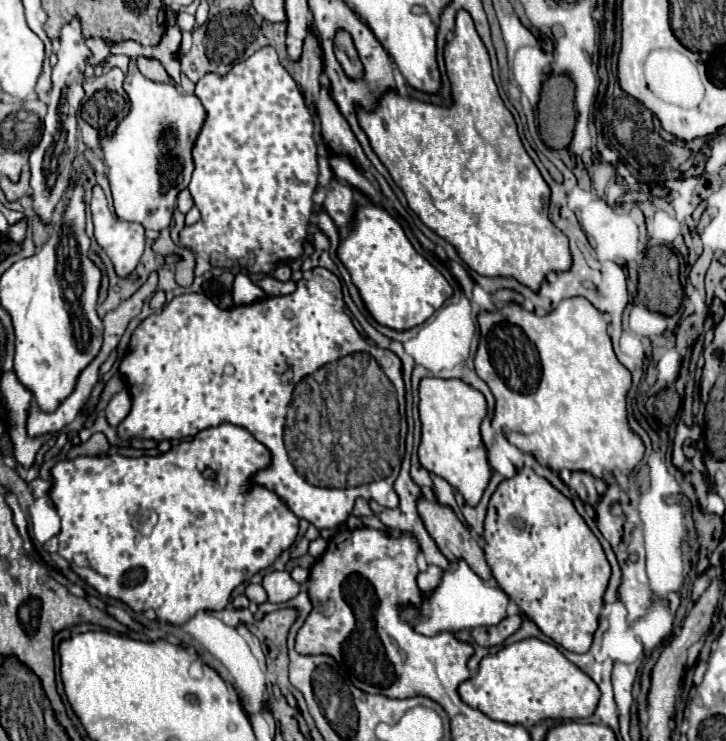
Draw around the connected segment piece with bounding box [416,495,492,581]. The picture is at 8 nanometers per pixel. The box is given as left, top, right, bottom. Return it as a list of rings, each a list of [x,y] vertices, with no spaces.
[[[424,495],[416,501],[418,513],[436,541],[438,549],[444,553],[448,561],[456,561],[456,557],[464,557],[464,561],[470,565],[474,573],[480,573],[480,577],[490,579],[490,567],[484,559],[482,547],[472,539],[466,525],[460,523],[452,507],[442,505],[440,501],[428,501]]]

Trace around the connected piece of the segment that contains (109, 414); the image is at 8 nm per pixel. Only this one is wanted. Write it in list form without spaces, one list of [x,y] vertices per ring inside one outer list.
[[[122,389],[120,393],[116,393],[112,397],[112,401],[106,407],[106,419],[108,419],[108,423],[112,427],[118,427],[126,419],[126,415],[130,413],[130,409],[132,409],[130,393],[128,393],[128,389]]]

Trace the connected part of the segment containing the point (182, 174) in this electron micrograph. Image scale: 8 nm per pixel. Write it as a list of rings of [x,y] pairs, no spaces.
[[[132,61],[124,91],[130,99],[128,115],[112,135],[100,135],[100,151],[108,167],[108,181],[116,215],[126,221],[140,221],[146,229],[166,229],[172,221],[176,197],[188,187],[194,161],[192,147],[204,125],[206,113],[196,95],[184,95],[174,83],[146,79]]]

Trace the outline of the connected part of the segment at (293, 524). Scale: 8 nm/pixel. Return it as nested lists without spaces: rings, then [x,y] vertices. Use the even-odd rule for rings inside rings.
[[[222,423],[218,427],[200,431],[192,441],[182,441],[180,445],[174,445],[168,453],[160,455],[160,457],[138,457],[138,459],[130,459],[130,457],[122,457],[118,453],[106,453],[106,455],[98,455],[98,457],[76,457],[72,461],[60,461],[56,463],[56,467],[52,469],[52,491],[50,491],[50,499],[56,503],[56,511],[62,519],[62,531],[58,535],[54,535],[50,541],[44,543],[44,549],[48,553],[58,553],[62,555],[68,563],[72,563],[76,553],[84,553],[88,557],[88,567],[74,567],[74,571],[88,583],[92,585],[100,595],[118,599],[122,603],[126,603],[132,611],[144,613],[146,609],[156,609],[158,617],[162,621],[168,621],[172,625],[184,625],[188,619],[192,619],[198,611],[222,611],[228,601],[230,601],[230,593],[240,585],[240,583],[248,583],[252,579],[252,575],[256,575],[258,571],[270,567],[274,563],[274,559],[288,549],[298,533],[298,517],[280,501],[280,497],[276,497],[276,493],[254,485],[250,479],[256,471],[264,469],[270,463],[270,453],[268,449],[256,441],[256,437],[246,431],[244,427],[232,425],[232,423]],[[146,509],[146,511],[156,511],[158,513],[158,523],[152,527],[150,535],[142,535],[136,525],[134,519],[138,517],[138,511]]]

